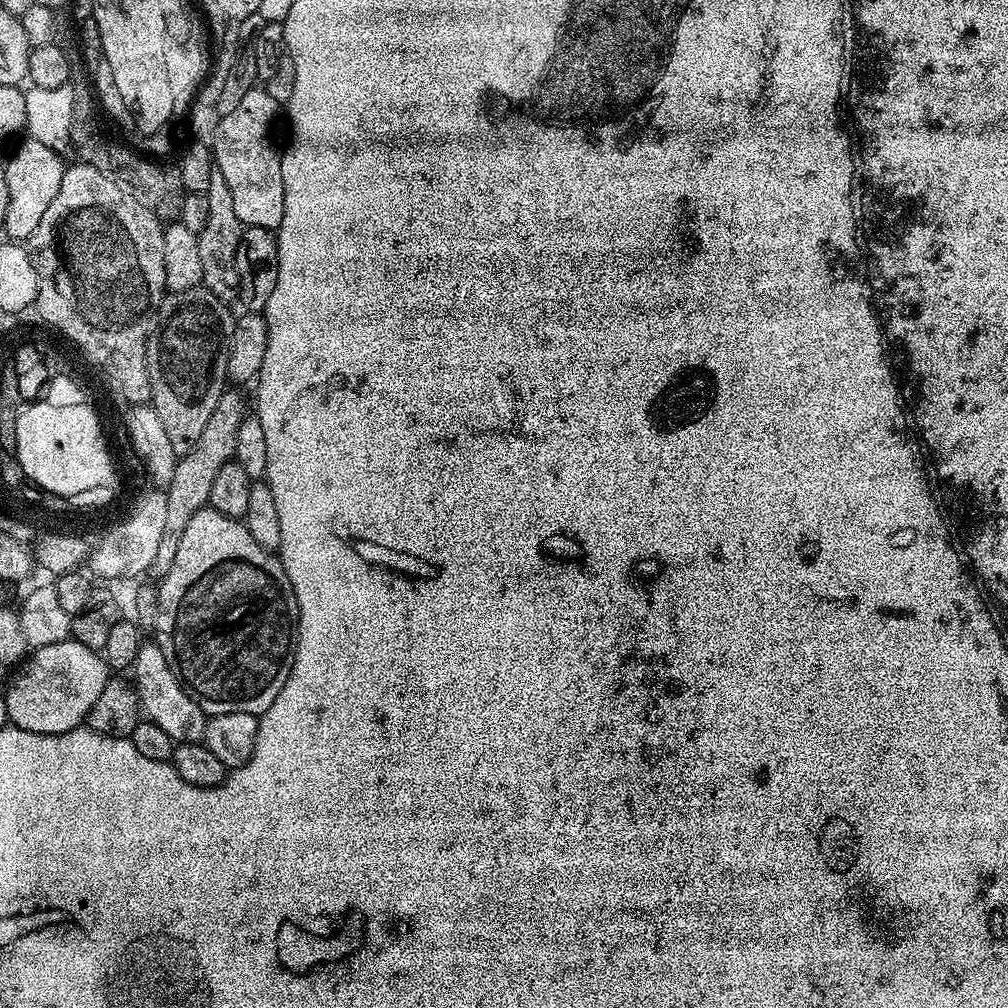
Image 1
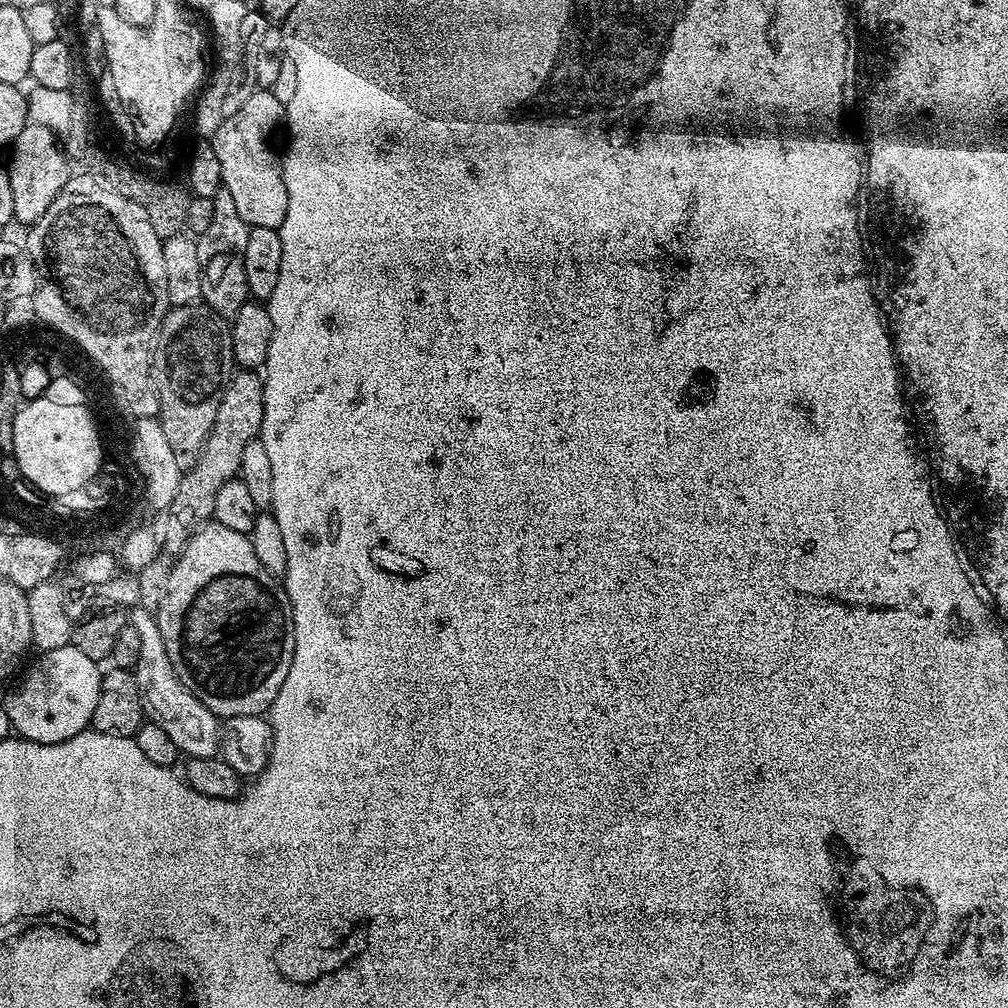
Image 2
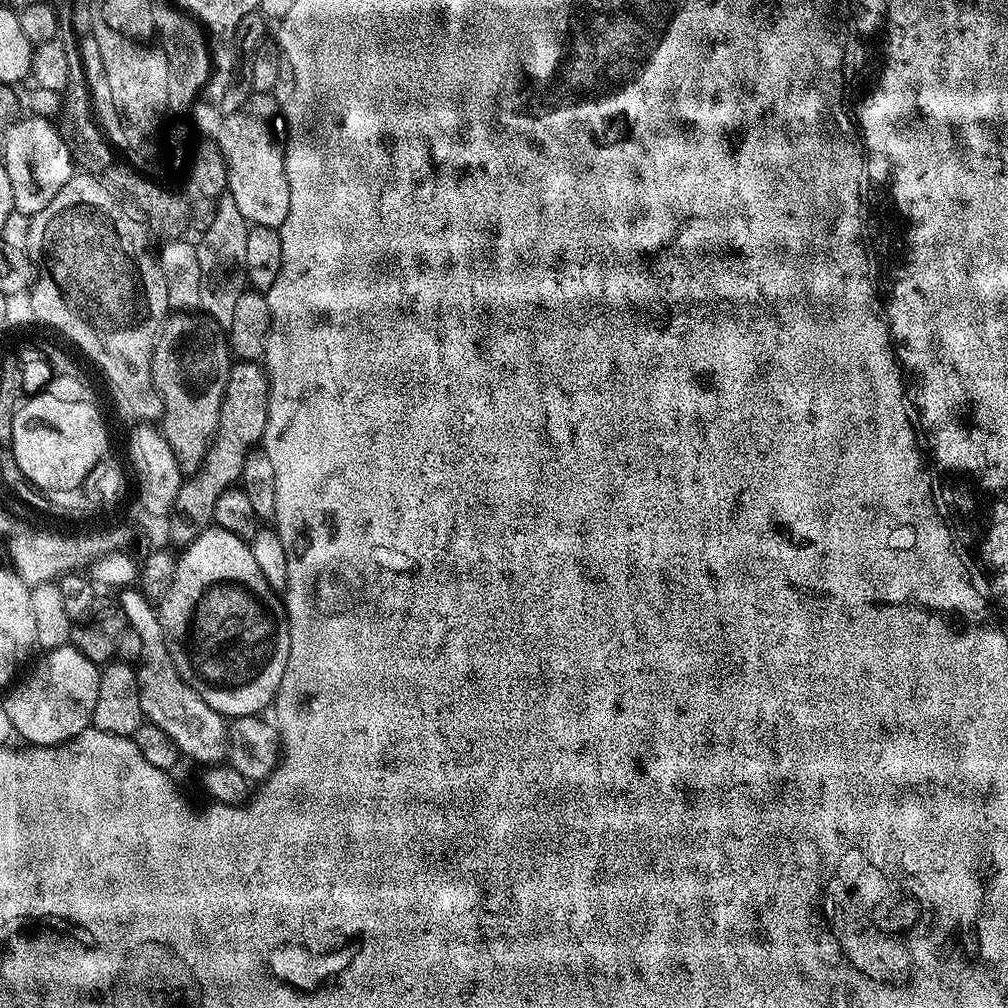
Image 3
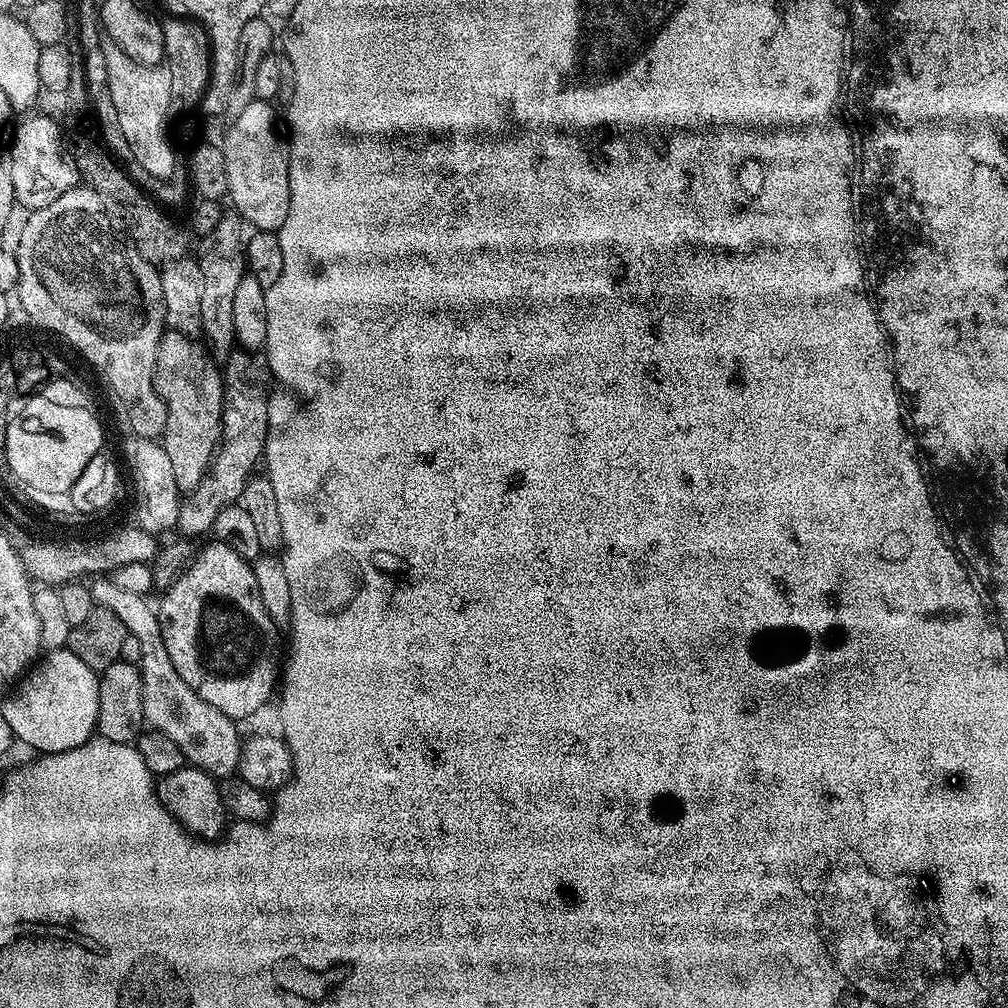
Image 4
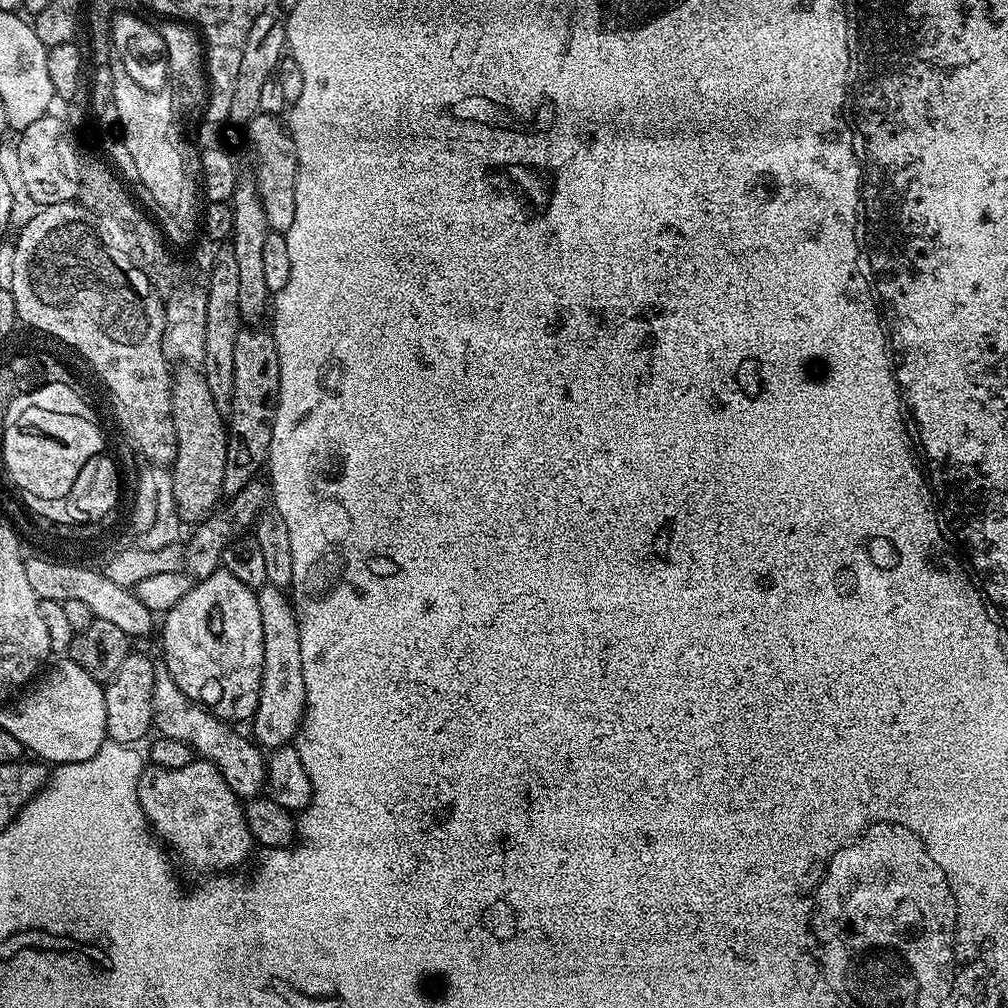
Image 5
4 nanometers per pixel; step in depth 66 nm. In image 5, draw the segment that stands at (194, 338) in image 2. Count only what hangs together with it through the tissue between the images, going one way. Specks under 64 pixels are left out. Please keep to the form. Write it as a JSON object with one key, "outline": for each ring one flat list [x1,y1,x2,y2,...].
{"outline":[[192,366,181,368,184,369,172,377,172,425,176,435,176,457,172,460,170,471,177,516,184,522,200,522,213,511,212,506,224,489,224,471,230,466,230,432,225,417,210,396,203,373]]}

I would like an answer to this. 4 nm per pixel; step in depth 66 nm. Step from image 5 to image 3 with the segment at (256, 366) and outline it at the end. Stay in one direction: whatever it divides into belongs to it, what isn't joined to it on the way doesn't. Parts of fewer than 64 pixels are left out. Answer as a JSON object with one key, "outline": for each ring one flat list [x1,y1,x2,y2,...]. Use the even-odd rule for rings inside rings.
{"outline":[[262,402,258,404,258,420,256,420,254,412,256,410,252,406,250,406,250,410,246,410,242,406,232,408,232,410,226,408,224,410,224,428,221,426,216,427,216,430,222,430,222,432,216,432,216,436,222,436,222,438,213,440,208,450,214,450,214,452,209,452,210,458,205,458,203,463,207,466,210,476,206,476,206,470,202,470,201,468,196,471,195,474,202,474,202,478,198,478,196,492,194,492,194,486,185,486,184,483,181,483,180,493,178,494,180,506,184,508,184,511,188,512,189,516,193,516,193,519,211,520,214,504,218,502,218,498,222,498,224,492,227,492,239,481,249,452,253,451,263,441,264,434,256,434,254,422,258,422,258,432,264,432,266,430,268,404,262,404],[242,416,244,416,244,420,242,420],[242,428,244,428,244,436,242,436]]}

